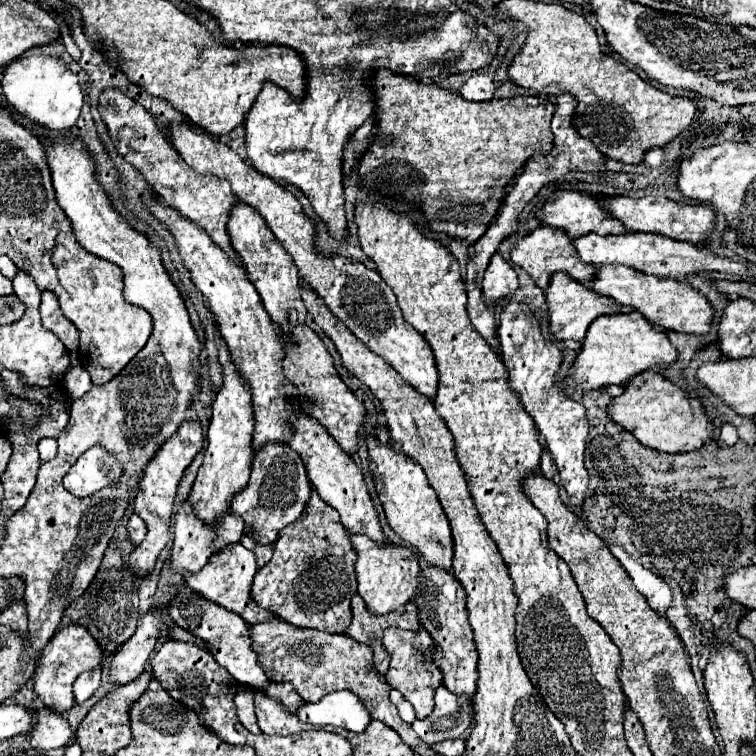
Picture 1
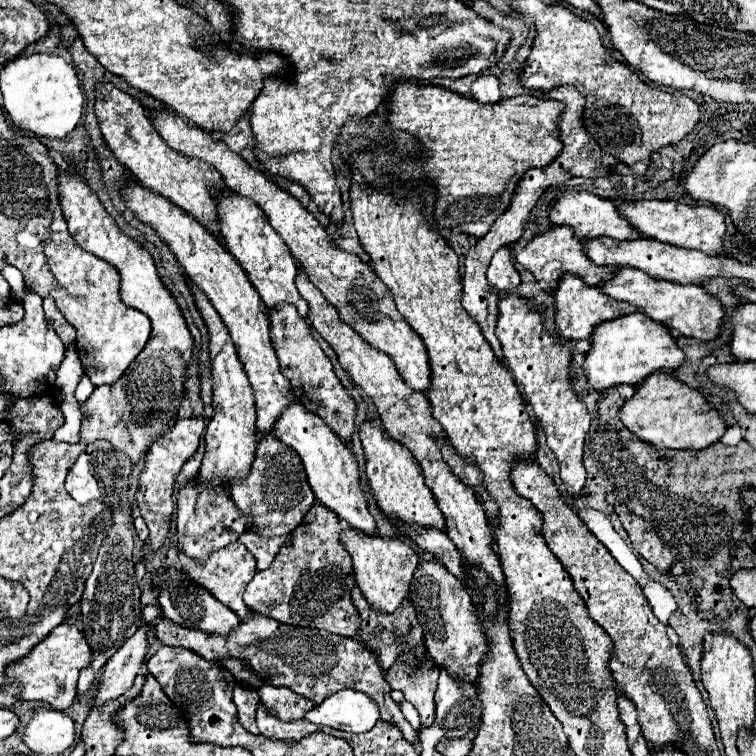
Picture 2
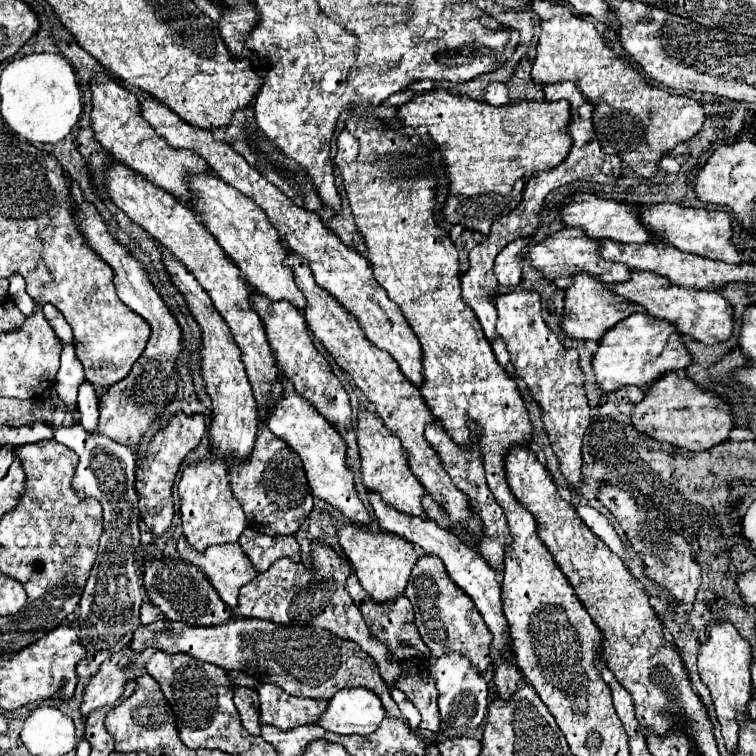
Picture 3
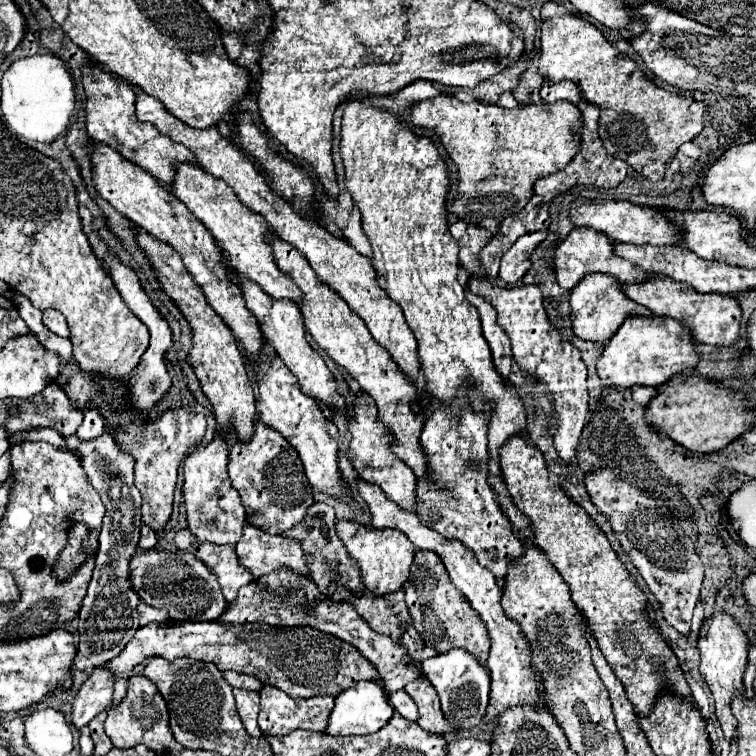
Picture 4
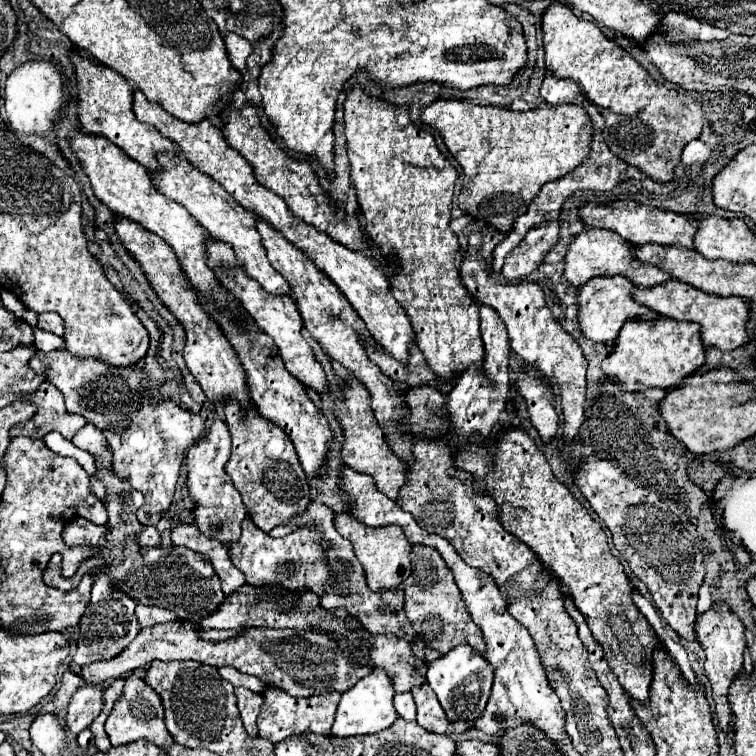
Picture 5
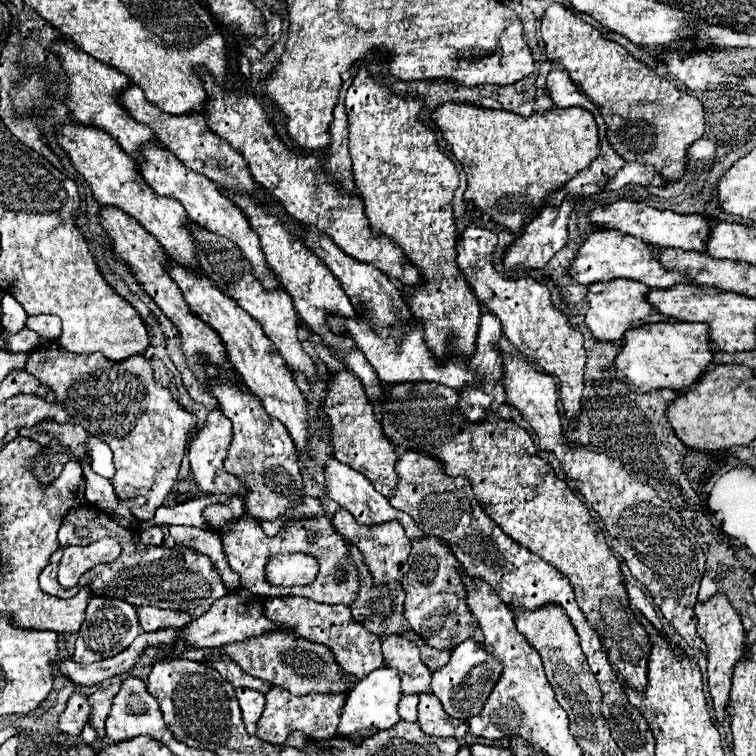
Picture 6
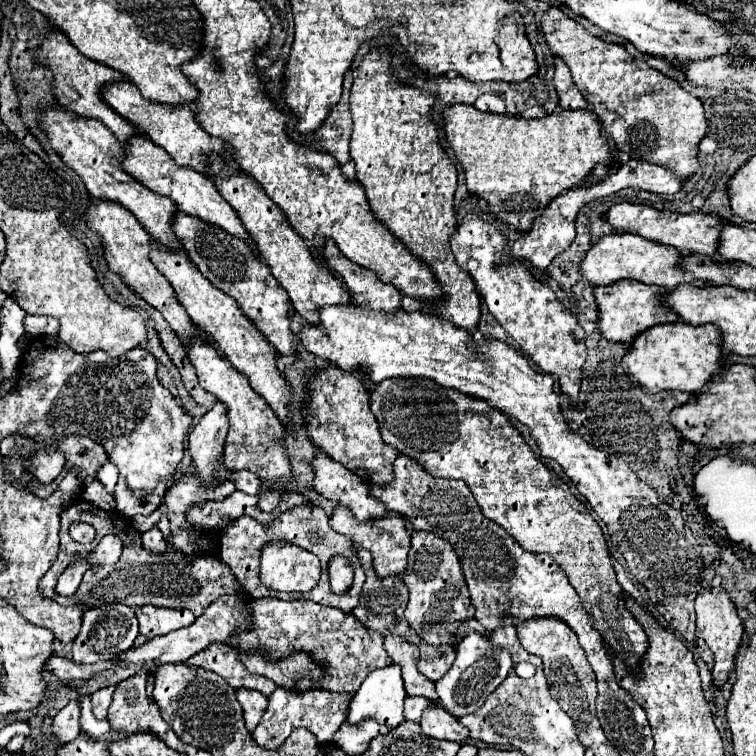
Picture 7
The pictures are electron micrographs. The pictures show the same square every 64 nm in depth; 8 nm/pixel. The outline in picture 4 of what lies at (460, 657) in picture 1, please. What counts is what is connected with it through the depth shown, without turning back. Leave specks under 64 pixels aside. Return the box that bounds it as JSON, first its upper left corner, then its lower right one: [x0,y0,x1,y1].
[404,550,490,666]

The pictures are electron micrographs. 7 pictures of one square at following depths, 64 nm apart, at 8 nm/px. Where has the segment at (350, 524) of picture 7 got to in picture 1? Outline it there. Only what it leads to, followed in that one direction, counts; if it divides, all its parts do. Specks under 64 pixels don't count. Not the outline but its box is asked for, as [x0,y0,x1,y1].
[352,536,420,616]

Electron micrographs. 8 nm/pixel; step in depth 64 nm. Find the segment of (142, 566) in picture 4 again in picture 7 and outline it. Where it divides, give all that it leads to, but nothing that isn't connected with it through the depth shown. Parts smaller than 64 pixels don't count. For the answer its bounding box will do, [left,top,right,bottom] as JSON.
[40,502,240,616]

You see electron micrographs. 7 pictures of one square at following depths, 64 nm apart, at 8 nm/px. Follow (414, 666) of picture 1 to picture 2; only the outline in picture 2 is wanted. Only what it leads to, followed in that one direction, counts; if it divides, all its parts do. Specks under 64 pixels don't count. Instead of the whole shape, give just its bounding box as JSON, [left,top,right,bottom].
[386,642,438,724]

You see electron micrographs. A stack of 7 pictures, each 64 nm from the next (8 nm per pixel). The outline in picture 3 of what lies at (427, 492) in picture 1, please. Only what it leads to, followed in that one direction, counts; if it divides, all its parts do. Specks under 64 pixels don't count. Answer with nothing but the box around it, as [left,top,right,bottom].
[358,410,430,520]

